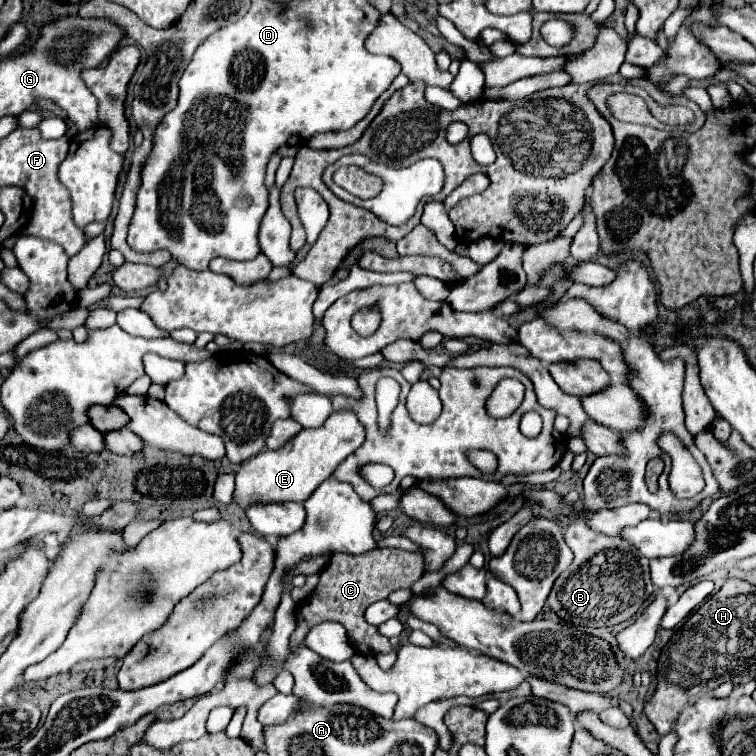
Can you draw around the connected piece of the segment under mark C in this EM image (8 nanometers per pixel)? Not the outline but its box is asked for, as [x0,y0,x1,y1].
[291,548,423,656]

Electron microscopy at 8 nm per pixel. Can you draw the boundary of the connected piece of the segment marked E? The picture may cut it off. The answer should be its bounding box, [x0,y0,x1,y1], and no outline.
[235,410,365,508]

